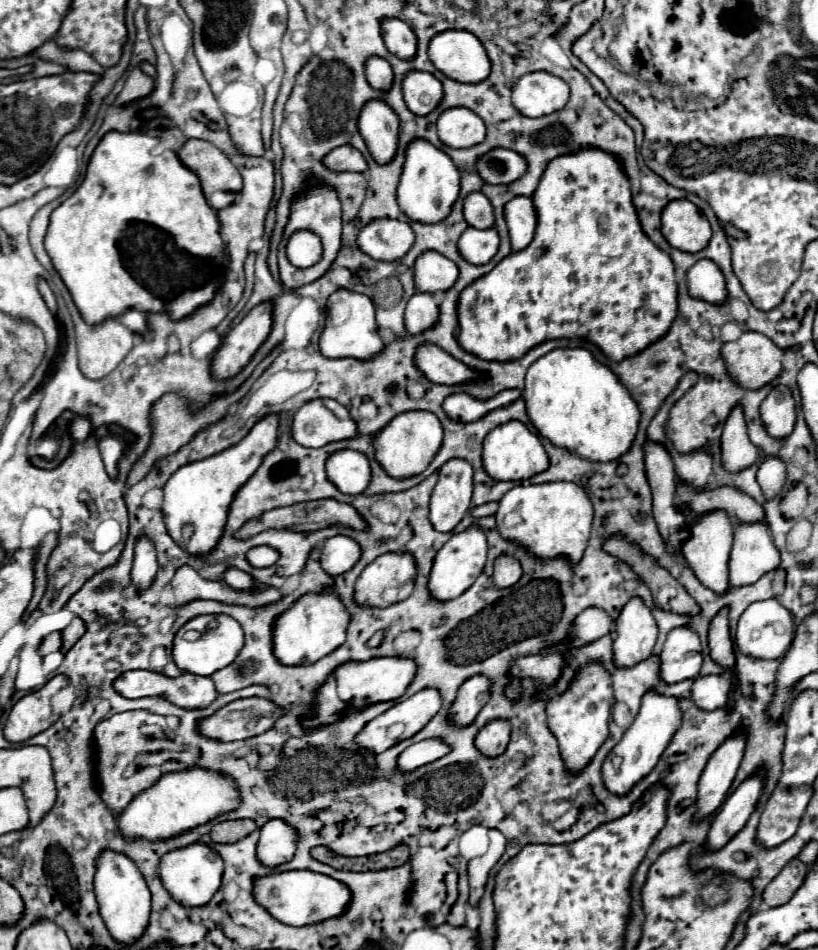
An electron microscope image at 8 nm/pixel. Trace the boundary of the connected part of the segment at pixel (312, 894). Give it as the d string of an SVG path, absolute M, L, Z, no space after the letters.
M305 869L305 871L285 871L257 879L255 897L281 923L303 927L321 923L325 919L333 919L337 915L345 915L345 907L349 907L353 893L341 881Z

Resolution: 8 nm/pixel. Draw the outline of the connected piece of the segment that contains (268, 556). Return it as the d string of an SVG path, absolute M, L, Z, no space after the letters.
M253 547L247 553L247 559L253 567L271 567L277 563L277 551L273 551L273 547Z

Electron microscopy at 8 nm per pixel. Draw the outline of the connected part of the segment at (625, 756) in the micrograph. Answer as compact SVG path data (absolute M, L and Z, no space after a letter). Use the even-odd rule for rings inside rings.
M649 691L641 701L641 709L639 709L639 715L635 717L633 725L625 731L621 741L613 747L611 755L603 761L601 775L603 775L605 787L609 791L613 791L613 795L627 795L645 775L649 775L649 771L653 771L653 767L657 765L661 753L665 751L667 743L671 741L671 737L679 725L681 725L681 711L677 707L677 699ZM615 755L623 759L619 769L615 769L611 763L611 759Z

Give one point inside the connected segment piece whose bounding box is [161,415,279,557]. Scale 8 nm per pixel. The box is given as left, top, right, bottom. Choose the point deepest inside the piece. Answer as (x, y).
(200, 492)

